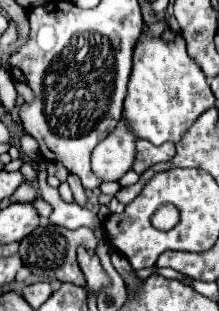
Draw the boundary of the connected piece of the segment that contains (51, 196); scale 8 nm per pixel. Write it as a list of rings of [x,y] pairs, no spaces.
[[[41,160],[38,162],[38,184],[39,190],[41,190],[41,196],[53,206],[53,214],[51,214],[51,222],[55,224],[55,226],[65,226],[65,228],[79,228],[79,226],[89,226],[91,230],[93,228],[97,228],[101,222],[99,222],[99,218],[91,212],[91,210],[87,210],[87,208],[83,208],[83,206],[79,206],[79,204],[75,204],[75,202],[65,202],[61,196],[59,196],[59,190],[57,188],[51,188],[49,184],[47,184],[47,170],[46,170],[46,161]]]

